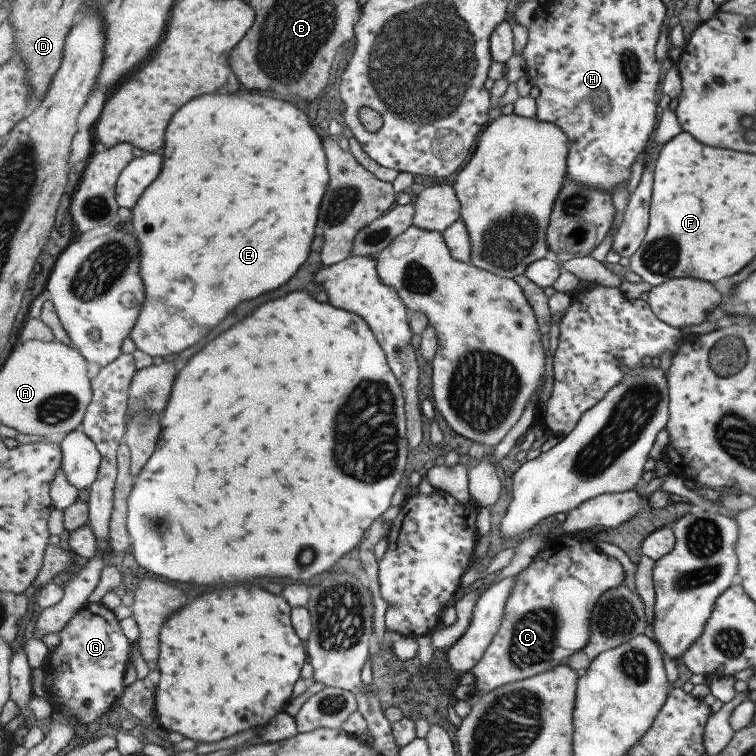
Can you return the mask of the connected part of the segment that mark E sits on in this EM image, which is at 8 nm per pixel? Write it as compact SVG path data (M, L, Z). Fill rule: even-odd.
M259 92L207 94L188 102L187 106L181 108L181 112L177 111L177 116L173 116L172 120L173 124L169 125L169 140L165 144L164 171L131 210L132 227L140 241L140 273L144 277L148 294L142 304L140 318L133 327L130 337L137 349L153 358L179 354L199 344L209 334L209 330L219 326L243 300L253 300L253 304L245 304L245 308L241 308L241 312L237 312L237 316L233 316L229 324L237 324L237 320L245 320L245 316L251 316L257 310L257 304L261 304L261 300L255 300L255 298L281 288L281 284L287 284L311 256L311 244L315 240L321 202L330 183L324 140L321 140L321 136L315 132L315 127L311 126L307 114L303 114L303 110L299 110L289 102L263 96Z

